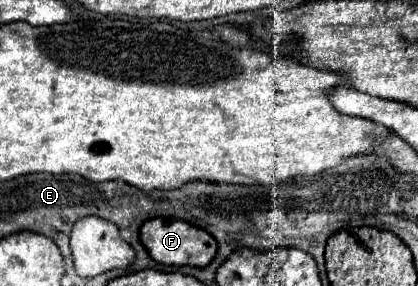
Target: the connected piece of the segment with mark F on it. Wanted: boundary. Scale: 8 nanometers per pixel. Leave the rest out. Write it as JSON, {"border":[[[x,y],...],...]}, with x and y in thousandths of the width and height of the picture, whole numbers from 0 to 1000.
{"border":[[[361,766],[361,773],[342,780],[337,843],[352,864],[356,892],[385,927],[419,927],[419,934],[452,927],[452,934],[486,941],[519,892],[519,843],[500,815],[490,815],[443,773],[423,773],[423,766]]]}

